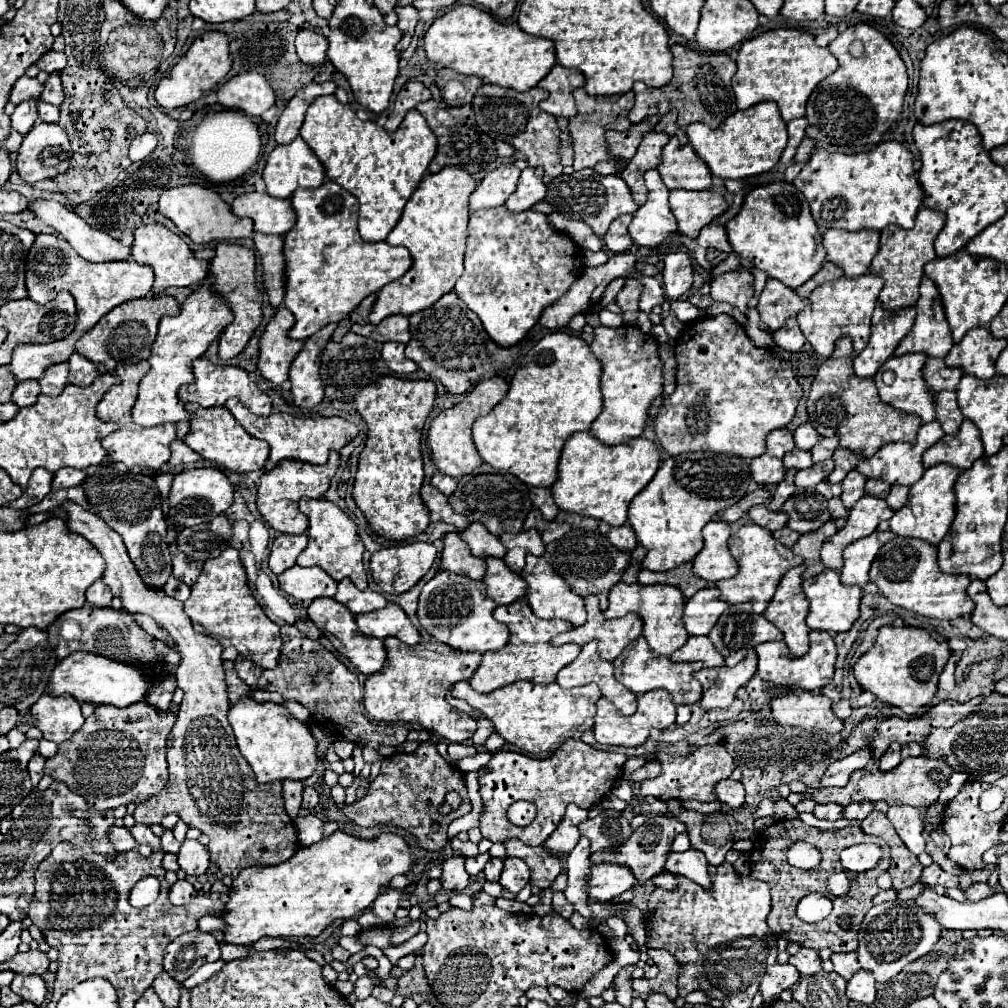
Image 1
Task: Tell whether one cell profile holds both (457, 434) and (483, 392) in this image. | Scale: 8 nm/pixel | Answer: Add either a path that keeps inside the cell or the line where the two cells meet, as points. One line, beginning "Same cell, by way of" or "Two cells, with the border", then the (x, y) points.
Same cell, by way of (468, 411)

